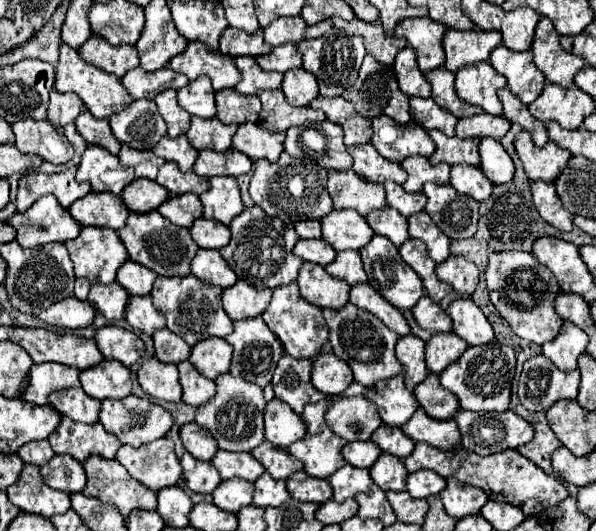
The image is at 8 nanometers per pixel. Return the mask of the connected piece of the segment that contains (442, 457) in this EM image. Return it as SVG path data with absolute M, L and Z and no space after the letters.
M417 443L415 451L409 457L405 457L403 463L409 473L419 471L419 469L431 469L445 479L453 477L461 483L481 487L489 495L489 499L501 501L501 503L511 503L511 505L519 507L525 515L539 515L547 507L555 507L565 497L569 497L563 481L559 481L553 475L547 475L545 471L535 467L535 463L523 459L523 455L519 455L513 449L481 457L481 455L469 453L465 449L459 449L459 453L445 453L445 451L433 449L427 443Z

